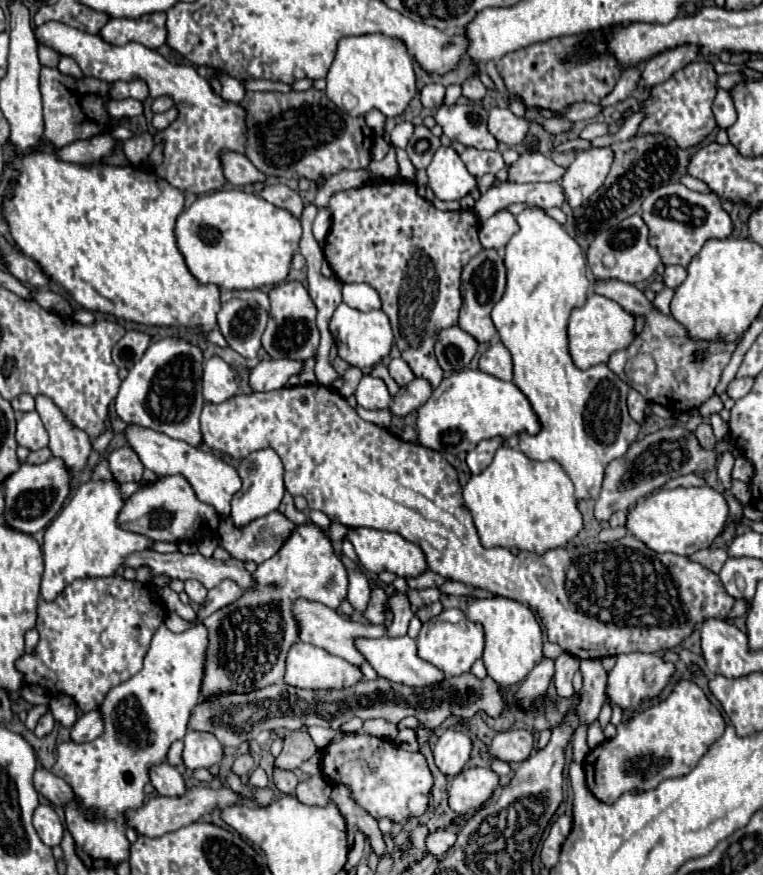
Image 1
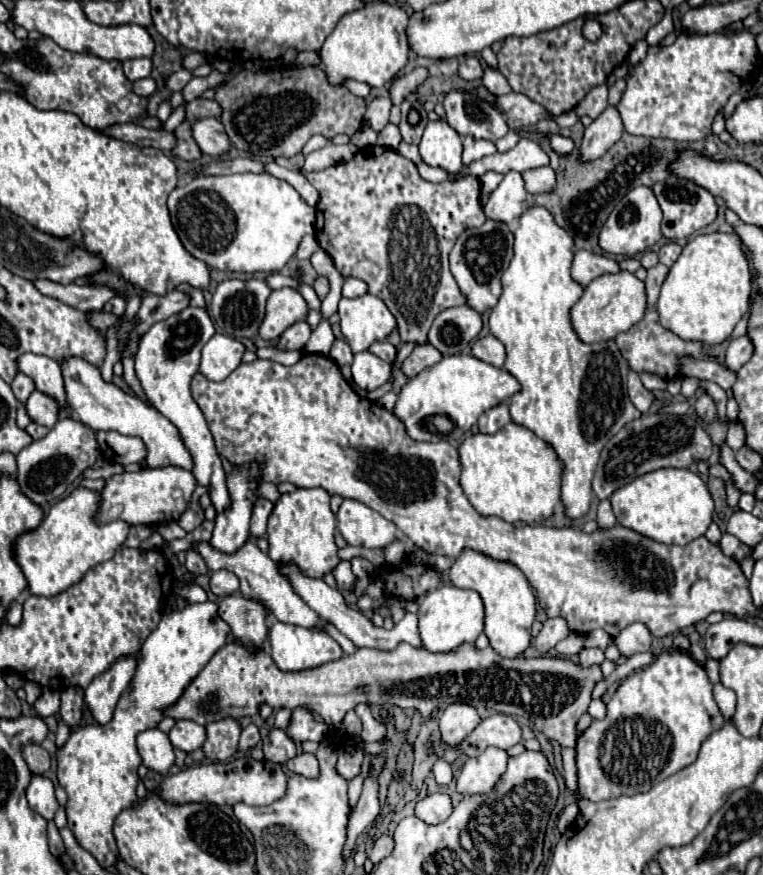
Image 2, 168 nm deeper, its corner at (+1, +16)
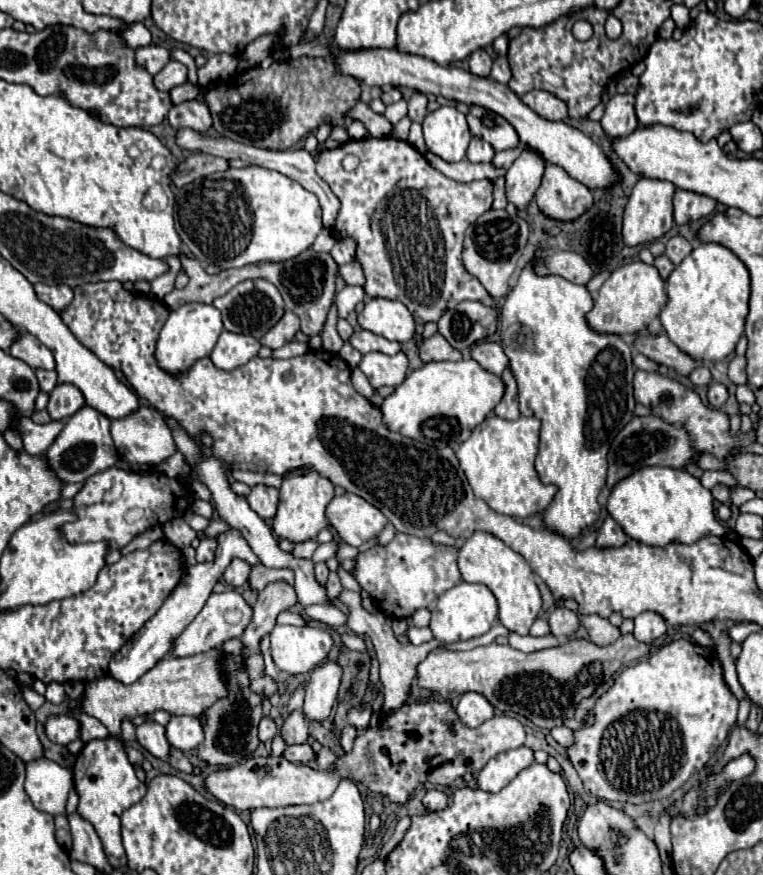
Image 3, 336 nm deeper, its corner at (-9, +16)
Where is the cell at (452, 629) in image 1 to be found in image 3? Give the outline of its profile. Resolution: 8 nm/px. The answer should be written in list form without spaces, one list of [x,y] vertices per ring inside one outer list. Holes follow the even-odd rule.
[[[461,582],[439,596],[435,610],[431,612],[431,632],[441,642],[461,642],[475,636],[483,636],[489,632],[497,618],[497,600],[493,592],[483,584],[469,584]]]

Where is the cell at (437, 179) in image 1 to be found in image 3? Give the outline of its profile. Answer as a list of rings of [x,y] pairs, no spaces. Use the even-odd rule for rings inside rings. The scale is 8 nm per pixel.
[[[445,104],[425,116],[423,138],[433,154],[447,162],[459,162],[465,158],[471,132],[465,114],[461,114],[455,106]]]

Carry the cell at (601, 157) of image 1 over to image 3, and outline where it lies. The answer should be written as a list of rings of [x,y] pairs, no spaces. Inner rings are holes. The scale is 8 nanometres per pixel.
[[[615,94],[605,108],[601,126],[609,138],[629,136],[637,128],[635,96],[633,94]]]

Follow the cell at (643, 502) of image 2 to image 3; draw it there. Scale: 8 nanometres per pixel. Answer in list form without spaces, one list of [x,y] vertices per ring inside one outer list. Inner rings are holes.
[[[645,466],[635,470],[633,474],[625,476],[623,480],[619,480],[613,488],[611,494],[607,498],[607,512],[611,514],[611,518],[623,528],[623,532],[633,538],[639,540],[643,544],[649,546],[667,546],[671,542],[681,542],[681,544],[691,544],[703,536],[727,536],[729,528],[721,526],[715,520],[713,514],[713,494],[711,490],[703,488],[701,482],[687,474],[685,470],[675,470],[675,468],[665,468],[665,466]]]

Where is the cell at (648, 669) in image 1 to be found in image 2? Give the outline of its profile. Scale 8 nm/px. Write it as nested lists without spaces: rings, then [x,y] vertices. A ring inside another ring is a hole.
[[[631,624],[615,638],[615,646],[621,652],[621,656],[631,658],[637,652],[651,650],[651,640],[653,640],[653,636],[649,634],[649,630],[643,624]]]

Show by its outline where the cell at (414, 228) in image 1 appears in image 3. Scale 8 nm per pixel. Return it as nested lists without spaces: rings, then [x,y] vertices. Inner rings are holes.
[[[389,136],[347,140],[339,148],[315,154],[315,164],[317,174],[341,200],[341,212],[337,216],[333,232],[335,236],[351,236],[357,240],[357,260],[361,262],[367,278],[367,284],[363,288],[371,298],[389,298],[403,302],[413,312],[419,324],[423,324],[423,320],[415,314],[415,310],[447,310],[469,298],[469,294],[473,294],[473,300],[493,306],[493,298],[489,296],[489,292],[475,276],[465,270],[461,262],[463,234],[467,226],[491,208],[491,180],[475,180],[467,184],[455,182],[435,170],[409,142]],[[347,154],[355,154],[359,158],[359,166],[353,172],[347,172],[341,166],[341,160]]]

